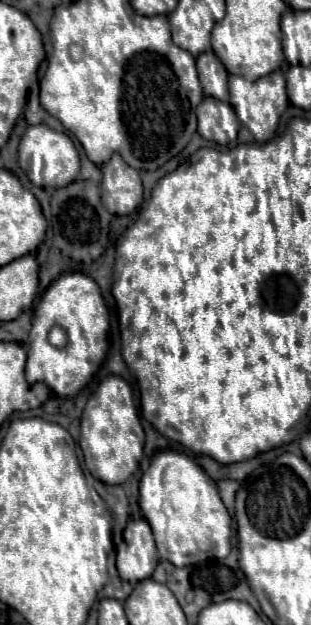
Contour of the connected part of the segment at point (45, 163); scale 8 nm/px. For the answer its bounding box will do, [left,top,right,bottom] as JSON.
[19,125,79,187]

